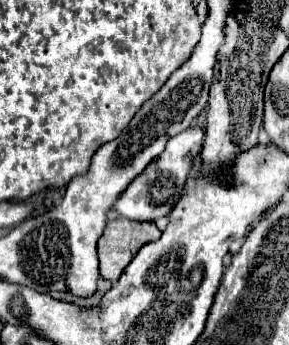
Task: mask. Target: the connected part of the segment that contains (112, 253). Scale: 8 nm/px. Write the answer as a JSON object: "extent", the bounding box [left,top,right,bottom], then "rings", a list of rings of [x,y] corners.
{"extent":[97,218,161,282],"rings":[[[127,218],[107,222],[105,232],[97,244],[101,276],[111,282],[119,280],[139,248],[151,240],[157,240],[159,236],[161,230],[151,222],[133,222]]]}

